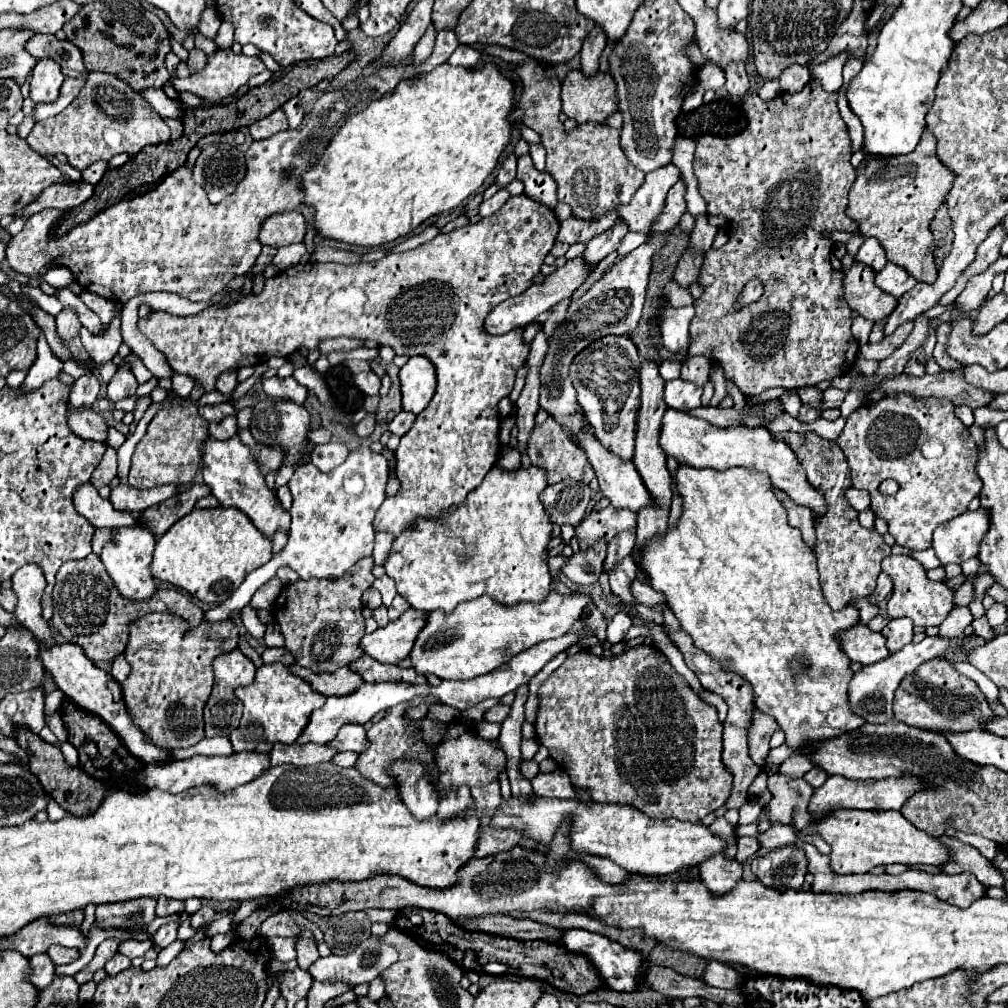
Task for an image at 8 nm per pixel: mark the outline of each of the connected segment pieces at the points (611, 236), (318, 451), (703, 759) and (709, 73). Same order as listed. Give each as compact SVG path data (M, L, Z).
M620 221L620 223L616 223L616 227L612 227L604 235L598 235L598 237L590 239L588 245L586 245L586 249L584 249L584 253L582 253L582 259L590 267L596 267L608 253L612 253L614 249L618 249L620 239L626 235L626 231L628 231L628 225L624 221Z
M326 443L326 445L316 445L314 451L310 453L312 463L320 471L332 471L332 467L338 467L344 459L348 457L348 449L342 443Z
M640 645L622 655L616 655L614 659L596 657L590 651L572 655L548 677L548 681L540 687L538 697L540 697L540 709L538 709L538 719L534 723L536 739L550 751L550 757L570 775L572 785L586 789L596 803L624 803L624 805L636 807L638 811L642 811L644 815L652 819L674 817L674 819L692 821L692 823L704 819L708 813L716 811L718 807L726 803L726 797L732 789L732 775L728 775L722 763L722 725L718 723L718 711L714 705L708 705L706 701L702 701L694 693L694 689L686 683L686 679L680 673L676 673L676 669L668 663L666 655L664 653L658 655L654 647Z
M705 64L699 68L698 81L705 90L716 91L725 84L724 71L715 65Z

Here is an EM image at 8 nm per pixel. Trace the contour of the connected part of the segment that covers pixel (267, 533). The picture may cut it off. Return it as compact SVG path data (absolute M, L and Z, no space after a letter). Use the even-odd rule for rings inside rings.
M238 435L232 439L220 441L214 437L208 437L202 443L202 473L204 473L204 483L212 487L212 495L220 501L222 507L238 507L242 513L246 513L252 523L264 533L264 537L272 537L278 529L288 533L288 511L282 509L280 503L276 503L274 493L266 487L264 477L260 475L256 461L252 459L252 451L240 441Z

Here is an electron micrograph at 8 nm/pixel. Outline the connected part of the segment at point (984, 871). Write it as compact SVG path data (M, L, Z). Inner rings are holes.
M946 835L940 837L940 843L948 849L950 859L940 865L940 871L946 875L956 875L962 871L972 871L980 883L986 887L994 885L1000 887L1000 875L992 871L992 863L988 863L986 857L982 857L974 847L960 843L958 839L950 839Z

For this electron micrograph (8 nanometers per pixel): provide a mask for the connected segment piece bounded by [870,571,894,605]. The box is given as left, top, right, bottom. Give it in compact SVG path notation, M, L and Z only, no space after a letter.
M882 571L882 573L880 573L880 577L878 577L878 589L876 589L876 591L878 591L878 595L876 595L876 597L872 597L872 599L870 599L870 603L878 605L878 603L886 597L886 593L892 593L892 585L894 585L894 583L892 583L890 575Z

